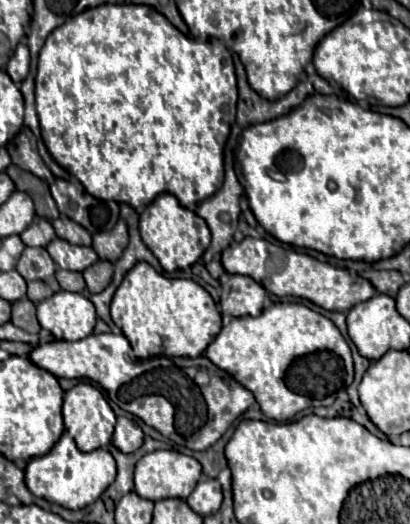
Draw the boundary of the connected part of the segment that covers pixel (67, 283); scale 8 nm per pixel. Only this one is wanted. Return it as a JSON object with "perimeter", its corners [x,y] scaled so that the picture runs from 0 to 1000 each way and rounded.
{"perimeter":[[[141,515],[141,519],[137,519],[137,534],[146,538],[146,550],[151,550],[151,553],[166,553],[166,557],[205,557],[205,553],[210,553],[205,531],[200,531],[195,519]]]}

